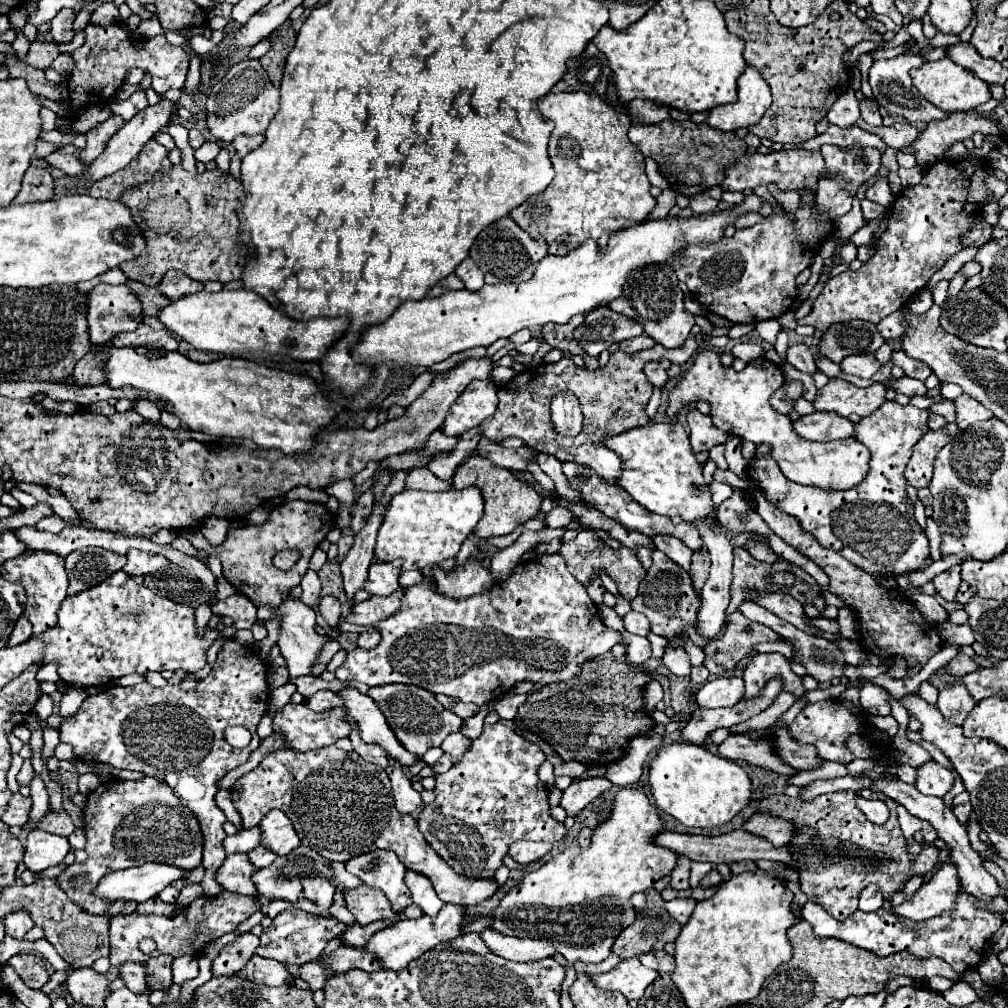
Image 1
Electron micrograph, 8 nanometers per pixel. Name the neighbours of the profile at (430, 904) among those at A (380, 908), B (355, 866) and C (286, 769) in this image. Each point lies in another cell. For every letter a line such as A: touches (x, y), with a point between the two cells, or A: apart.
A: apart
B: touches (408, 887)
C: touches (430, 881)

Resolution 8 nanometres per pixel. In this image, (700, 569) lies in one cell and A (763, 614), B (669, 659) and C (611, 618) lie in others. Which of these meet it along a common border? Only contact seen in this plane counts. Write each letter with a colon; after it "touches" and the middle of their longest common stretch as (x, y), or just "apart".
A: apart
B: apart
C: apart

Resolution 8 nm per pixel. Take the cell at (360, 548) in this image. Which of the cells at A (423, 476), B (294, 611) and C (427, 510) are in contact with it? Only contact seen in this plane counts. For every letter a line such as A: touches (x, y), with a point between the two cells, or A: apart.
A: touches (405, 479)
B: apart
C: touches (382, 520)

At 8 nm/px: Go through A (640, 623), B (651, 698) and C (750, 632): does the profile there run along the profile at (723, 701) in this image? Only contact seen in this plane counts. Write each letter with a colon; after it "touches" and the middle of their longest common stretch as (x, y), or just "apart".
A: apart
B: apart
C: touches (729, 676)

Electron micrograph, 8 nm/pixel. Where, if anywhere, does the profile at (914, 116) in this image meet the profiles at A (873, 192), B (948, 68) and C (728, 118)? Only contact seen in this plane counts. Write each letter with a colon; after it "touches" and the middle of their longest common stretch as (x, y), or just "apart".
A: apart
B: touches (920, 92)
C: apart

